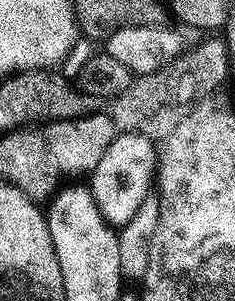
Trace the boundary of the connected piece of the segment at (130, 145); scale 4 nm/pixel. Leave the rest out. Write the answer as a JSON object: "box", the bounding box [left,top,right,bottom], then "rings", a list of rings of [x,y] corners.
{"box":[89,133,157,229],"rings":[[[128,133],[119,135],[105,149],[101,161],[97,161],[95,170],[90,172],[89,190],[97,209],[103,214],[103,220],[118,229],[141,209],[141,201],[152,194],[153,184],[157,179],[157,147],[145,135]]]}

